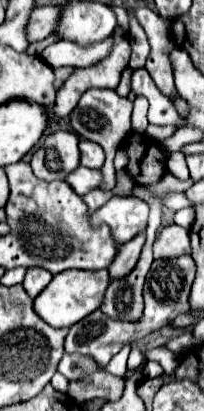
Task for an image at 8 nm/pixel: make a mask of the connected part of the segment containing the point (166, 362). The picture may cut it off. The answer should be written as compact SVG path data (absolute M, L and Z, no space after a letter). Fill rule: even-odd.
M165 347L147 351L144 357L147 361L157 361L157 363L161 363L161 367L165 369L165 373L173 373L175 367L179 365L179 359L181 359L177 353L169 351L169 349L165 349Z

